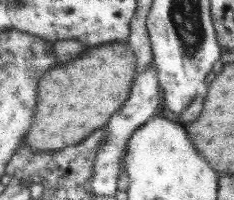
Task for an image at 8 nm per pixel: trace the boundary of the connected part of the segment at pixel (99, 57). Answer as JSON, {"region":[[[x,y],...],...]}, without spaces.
{"region":[[[124,41],[86,47],[76,61],[54,69],[54,85],[52,69],[50,73],[44,73],[42,81],[38,81],[38,113],[34,113],[34,125],[30,125],[24,144],[33,152],[59,150],[104,128],[109,124],[108,117],[128,99],[136,78],[136,67],[133,50]]]}

